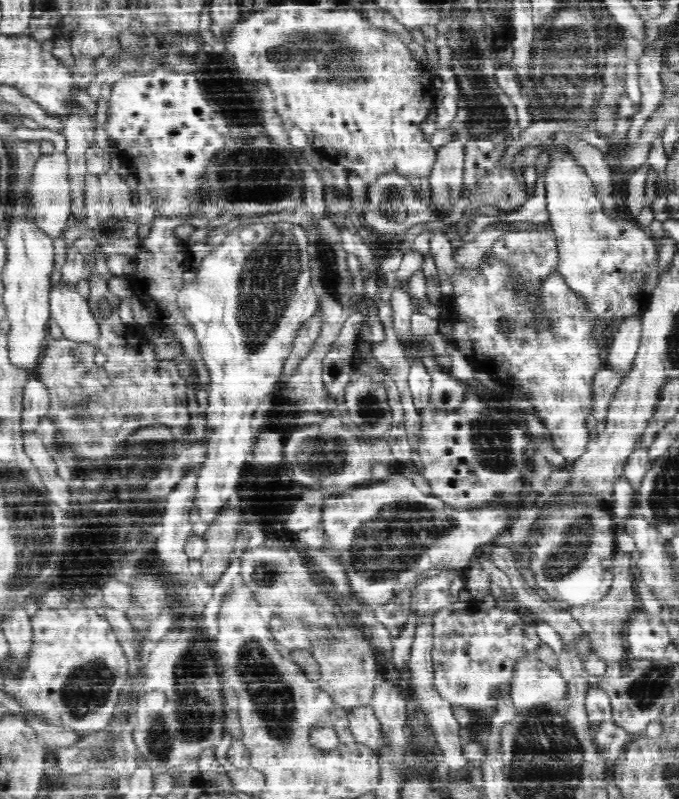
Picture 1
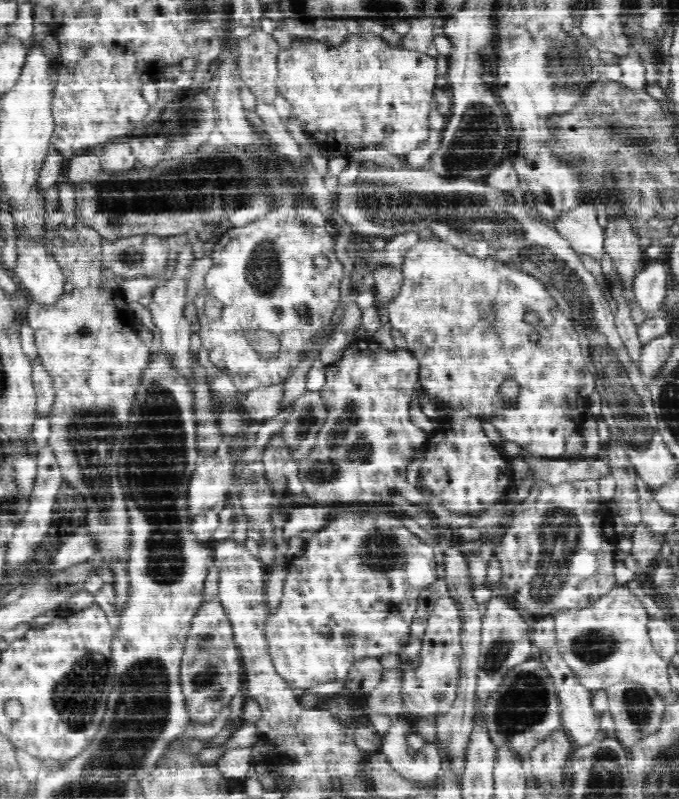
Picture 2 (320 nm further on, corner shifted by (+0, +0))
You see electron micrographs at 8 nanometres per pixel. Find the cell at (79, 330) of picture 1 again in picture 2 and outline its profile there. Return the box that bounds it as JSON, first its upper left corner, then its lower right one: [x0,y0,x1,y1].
[16,246,66,307]

